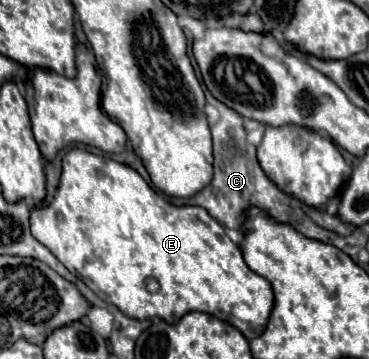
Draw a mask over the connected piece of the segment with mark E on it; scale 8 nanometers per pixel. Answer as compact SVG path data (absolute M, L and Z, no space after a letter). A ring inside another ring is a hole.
M72 149L64 155L60 187L54 201L46 209L32 211L32 235L44 243L68 271L92 279L90 283L96 287L94 293L98 293L100 299L116 305L132 319L160 317L174 325L188 311L202 311L220 315L222 321L236 327L246 339L254 339L264 333L274 309L270 283L246 265L240 247L232 243L224 225L220 225L206 209L170 205L132 167L88 153L86 149ZM146 277L158 279L158 293L146 291Z

